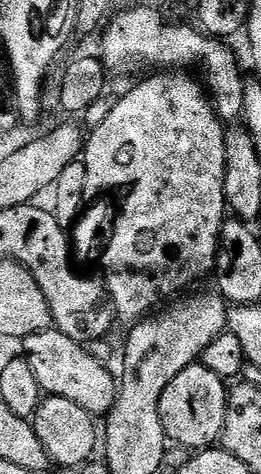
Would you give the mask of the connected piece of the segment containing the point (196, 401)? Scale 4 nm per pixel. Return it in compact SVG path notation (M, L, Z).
M203 362L186 366L160 399L160 421L164 427L165 437L188 450L211 448L223 437L226 406L228 405L228 388L226 382L214 370L206 370Z

